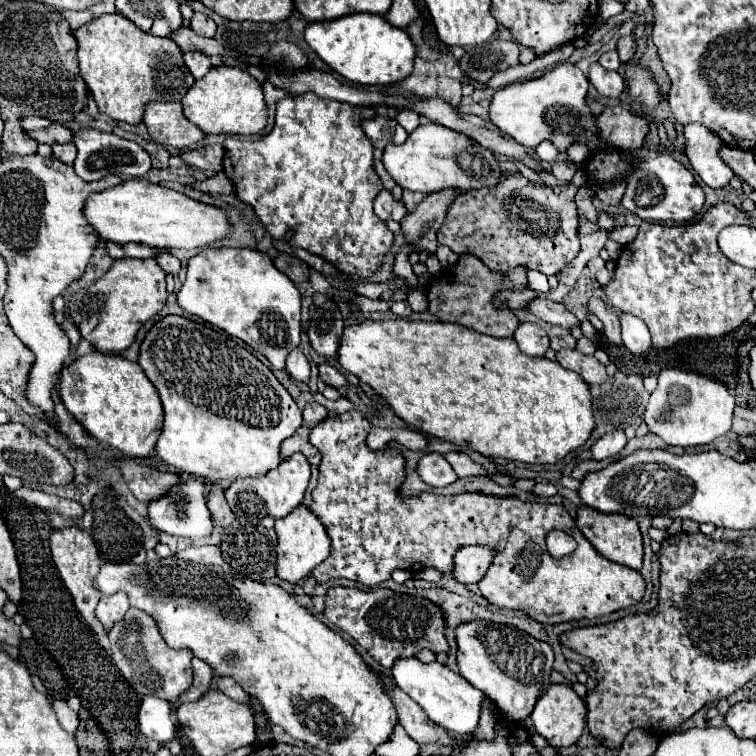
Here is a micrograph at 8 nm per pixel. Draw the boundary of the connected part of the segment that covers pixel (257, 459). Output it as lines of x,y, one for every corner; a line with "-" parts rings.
180,315
162,317
142,341
138,365
156,387
164,407
164,427
156,443
158,457
180,473
202,477
208,483
256,477
270,471
282,461
280,443
302,423
300,409
272,371
230,335
212,329
204,321
192,321

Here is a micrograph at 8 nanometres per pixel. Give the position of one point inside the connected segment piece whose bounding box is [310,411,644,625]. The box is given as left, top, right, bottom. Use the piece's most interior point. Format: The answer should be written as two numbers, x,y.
374,530

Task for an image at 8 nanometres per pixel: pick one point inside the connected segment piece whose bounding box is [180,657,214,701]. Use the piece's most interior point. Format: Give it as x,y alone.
203,674

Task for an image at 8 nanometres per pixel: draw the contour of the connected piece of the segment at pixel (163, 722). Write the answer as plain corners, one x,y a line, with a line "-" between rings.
144,697
138,713
140,731
158,743
172,741
176,735
176,727
172,723
170,703
156,697

